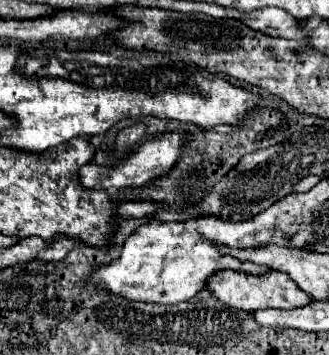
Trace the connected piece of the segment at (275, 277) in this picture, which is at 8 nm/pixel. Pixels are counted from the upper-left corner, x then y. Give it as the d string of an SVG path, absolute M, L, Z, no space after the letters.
M223 270L217 272L211 280L209 280L209 290L213 290L213 294L217 294L217 298L221 302L225 302L227 306L233 306L237 310L247 310L247 312L255 312L255 310L263 310L263 308L301 308L313 302L313 298L309 298L309 294L305 294L285 272L275 272L271 270L269 274L263 276L253 276L253 274L245 274L245 272L235 272L235 270Z

